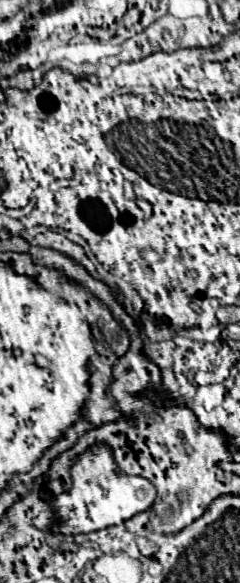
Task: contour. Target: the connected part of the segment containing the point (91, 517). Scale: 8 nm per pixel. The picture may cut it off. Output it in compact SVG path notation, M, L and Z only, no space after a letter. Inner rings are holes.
M106 443L90 445L74 459L70 471L72 488L54 497L50 503L54 511L54 533L76 535L120 525L126 519L150 509L156 499L156 487L148 479L119 473L112 449Z

